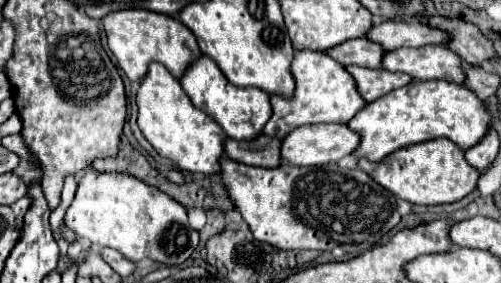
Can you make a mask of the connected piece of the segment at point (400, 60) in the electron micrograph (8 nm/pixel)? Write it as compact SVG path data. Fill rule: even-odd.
M425 45L417 49L401 47L385 51L383 69L407 73L413 79L443 79L449 83L463 83L463 61L445 45Z

